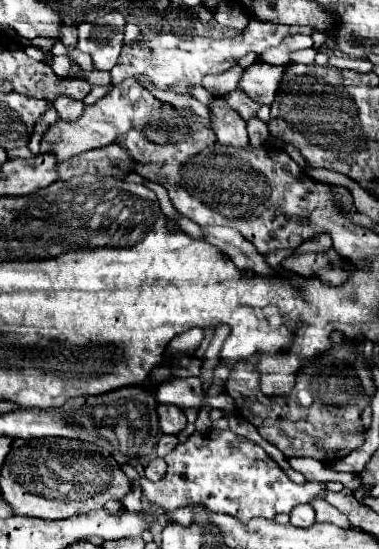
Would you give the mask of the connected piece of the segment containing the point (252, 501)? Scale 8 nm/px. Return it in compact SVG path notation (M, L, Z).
M230 429L196 431L186 443L176 445L176 449L166 457L166 463L168 471L164 479L152 482L141 477L139 482L144 499L162 513L198 503L210 511L232 515L244 523L256 517L274 519L274 515L290 513L294 505L310 503L326 493L324 483L306 481L298 485L290 481L282 467L272 461L260 445L232 433Z

